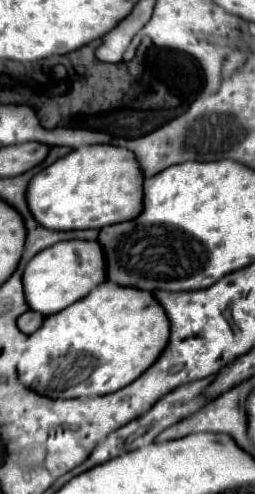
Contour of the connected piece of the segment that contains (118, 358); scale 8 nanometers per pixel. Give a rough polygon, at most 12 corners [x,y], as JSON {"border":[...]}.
{"border":[[105,281],[45,317],[17,371],[51,399],[115,393],[169,317]]}

